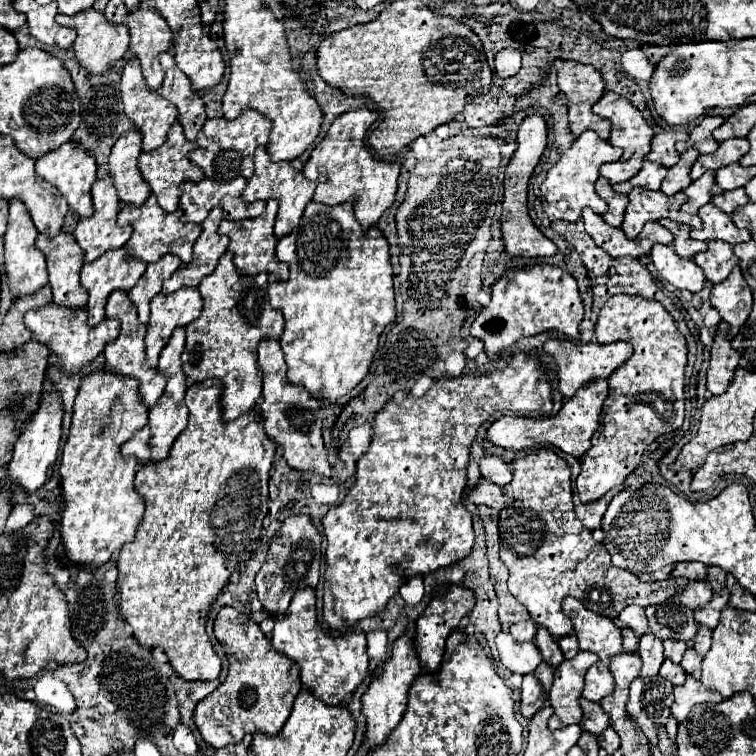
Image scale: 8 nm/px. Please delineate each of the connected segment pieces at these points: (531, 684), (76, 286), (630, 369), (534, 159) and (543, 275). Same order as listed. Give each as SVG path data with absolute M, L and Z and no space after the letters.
M524 675L522 687L520 687L520 713L530 719L536 711L542 709L546 703L546 691L542 683L534 675Z
M62 231L54 239L50 239L48 235L38 235L38 239L38 247L46 255L54 303L72 309L84 307L86 289L80 285L80 269L84 265L82 247L78 247L74 235Z
M614 295L600 309L596 321L598 343L628 341L634 347L632 357L610 375L610 395L604 401L604 411L600 417L600 429L592 437L592 447L582 457L582 473L576 479L578 495L584 503L600 499L612 487L622 487L624 479L640 465L642 453L648 445L666 433L672 433L684 423L684 367L688 355L688 343L678 331L674 317L658 303L644 297Z
M528 115L520 127L518 127L518 149L512 155L508 167L506 167L506 177L504 177L504 213L502 213L502 235L506 243L506 251L510 255L520 255L520 257L550 257L556 253L556 245L540 233L540 229L532 223L528 215L528 181L538 165L544 149L546 149L546 135L548 127L542 115Z
M534 265L530 269L510 269L492 285L492 301L482 307L470 327L470 335L484 341L492 361L502 359L522 337L556 331L568 339L578 339L578 325L584 319L584 305L576 287L576 279L554 265Z

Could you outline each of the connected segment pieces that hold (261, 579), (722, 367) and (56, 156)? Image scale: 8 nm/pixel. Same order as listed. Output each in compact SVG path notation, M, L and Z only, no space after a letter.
M294 515L288 517L276 535L270 541L268 557L262 569L256 575L256 589L258 599L270 615L286 613L290 599L294 597L296 589L316 587L320 577L320 563L322 563L322 535L318 533L316 525L308 515Z
M722 321L718 325L712 353L710 353L710 367L708 367L708 391L712 395L722 395L728 389L728 383L734 379L736 371L736 353L728 341L728 325Z
M68 141L60 149L42 155L36 161L36 173L40 177L44 177L46 181L50 181L52 185L56 185L60 189L60 193L64 195L64 199L68 201L68 205L80 217L90 217L92 215L94 205L92 205L92 199L90 199L90 189L92 189L92 183L96 181L96 159L94 159L94 155L90 155L88 151L78 147L78 143Z

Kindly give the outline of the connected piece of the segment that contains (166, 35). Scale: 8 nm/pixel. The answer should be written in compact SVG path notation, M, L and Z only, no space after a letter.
M139 7L125 24L130 27L130 49L142 63L142 73L150 89L158 89L164 79L158 55L172 47L172 35L162 15L155 9Z

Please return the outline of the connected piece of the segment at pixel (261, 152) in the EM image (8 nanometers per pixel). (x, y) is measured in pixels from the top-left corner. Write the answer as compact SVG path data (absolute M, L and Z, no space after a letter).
M258 147L256 153L254 153L254 175L250 177L244 193L242 193L242 199L244 201L256 201L256 199L262 199L262 201L268 201L268 199L278 199L280 203L280 209L278 209L278 215L276 215L276 225L274 225L274 233L278 239L282 239L284 235L288 235L300 221L306 205L312 201L312 195L314 195L314 189L316 189L316 181L306 181L304 179L304 173L302 171L296 171L292 167L292 163L286 163L286 161L280 161L280 163L274 163L266 151L266 147Z

